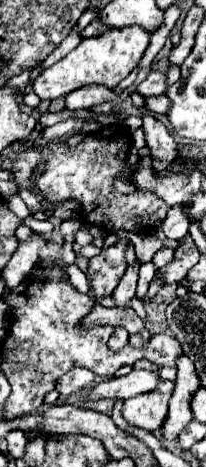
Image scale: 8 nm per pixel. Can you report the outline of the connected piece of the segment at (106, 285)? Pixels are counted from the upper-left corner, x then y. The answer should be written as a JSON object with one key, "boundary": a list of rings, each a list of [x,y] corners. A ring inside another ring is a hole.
{"boundary":[[[122,237],[112,247],[108,247],[108,251],[102,251],[100,255],[90,259],[88,275],[90,275],[90,285],[96,301],[110,297],[112,289],[116,289],[126,269],[126,257],[124,257],[126,249],[122,247],[130,247],[130,245],[132,245],[130,239]]]}

